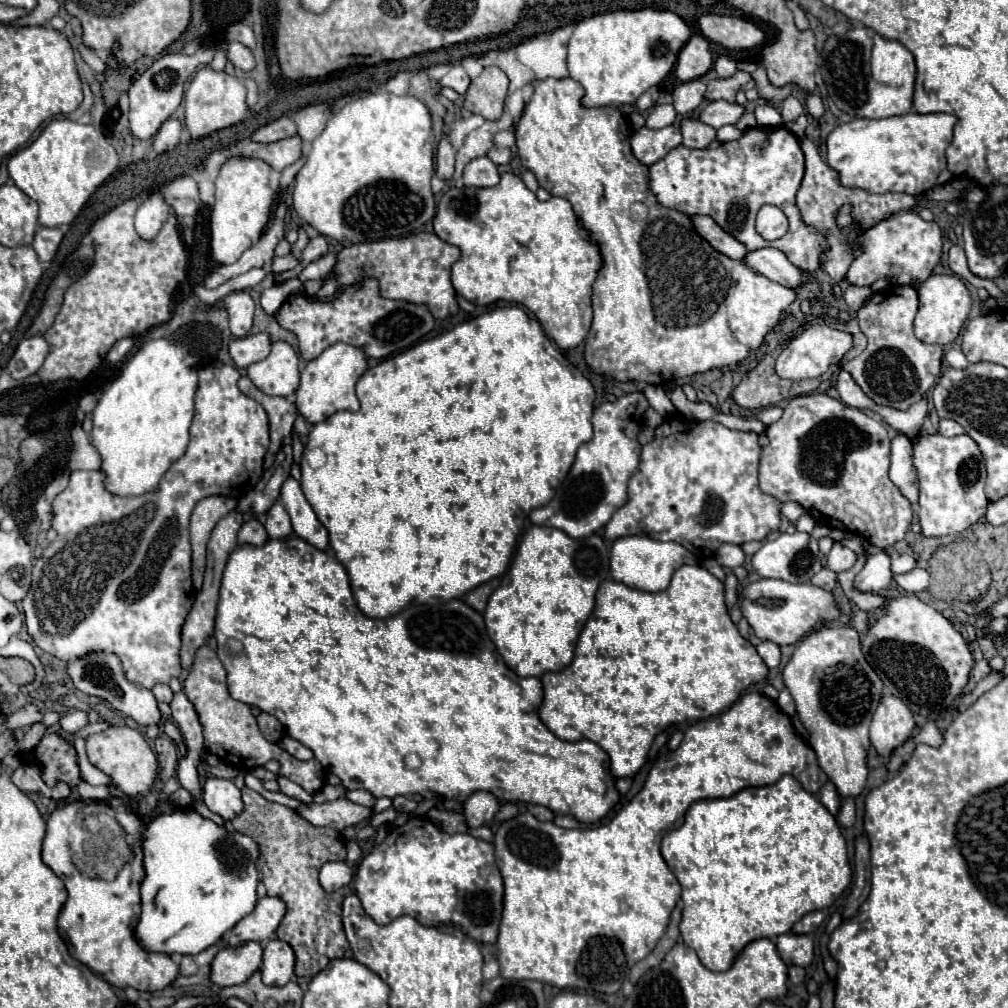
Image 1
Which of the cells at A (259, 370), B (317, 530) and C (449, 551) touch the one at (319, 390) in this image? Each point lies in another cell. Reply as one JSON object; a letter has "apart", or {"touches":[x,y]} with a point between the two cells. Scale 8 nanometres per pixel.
{"A":{"touches":[300,378]},"B":"apart","C":{"touches":[346,410]}}

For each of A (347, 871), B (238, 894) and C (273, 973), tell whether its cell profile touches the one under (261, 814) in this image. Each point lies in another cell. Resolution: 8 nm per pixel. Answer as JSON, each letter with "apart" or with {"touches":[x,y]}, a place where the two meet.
{"A":{"touches":[319,879]},"B":{"touches":[255,842]},"C":{"touches":[293,953]}}

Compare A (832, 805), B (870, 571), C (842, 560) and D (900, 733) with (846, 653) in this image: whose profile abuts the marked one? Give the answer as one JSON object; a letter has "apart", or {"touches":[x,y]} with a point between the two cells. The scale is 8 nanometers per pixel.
{"A":{"touches":[836,789]},"B":"apart","C":"apart","D":{"touches":[871,719]}}

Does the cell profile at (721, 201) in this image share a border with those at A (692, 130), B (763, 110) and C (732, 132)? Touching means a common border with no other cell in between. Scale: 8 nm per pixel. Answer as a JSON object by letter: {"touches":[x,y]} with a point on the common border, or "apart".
{"A":{"touches":[694,148]},"B":{"touches":[770,128]},"C":{"touches":[732,140]}}

